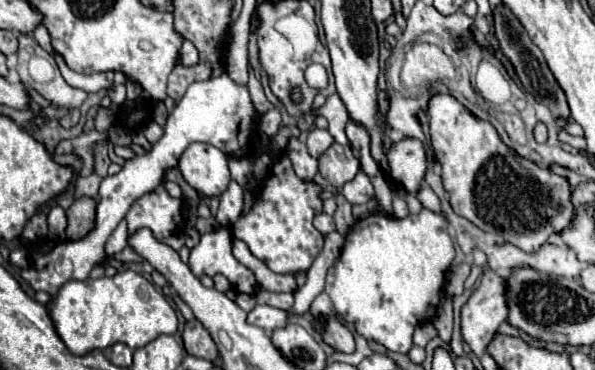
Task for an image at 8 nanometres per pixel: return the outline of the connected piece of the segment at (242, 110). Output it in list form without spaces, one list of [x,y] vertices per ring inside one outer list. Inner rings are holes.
[[[221,74],[221,76],[205,80],[205,82],[193,82],[187,88],[185,96],[177,102],[175,110],[169,114],[163,138],[157,144],[153,144],[153,148],[149,152],[145,152],[143,156],[135,156],[131,160],[125,160],[123,168],[115,176],[103,178],[103,182],[99,186],[99,198],[97,198],[95,228],[79,240],[57,242],[47,252],[41,252],[41,250],[33,252],[29,268],[21,270],[21,278],[33,290],[43,290],[43,292],[55,296],[59,292],[59,288],[67,282],[55,270],[55,262],[67,258],[73,264],[71,278],[73,280],[85,280],[97,264],[103,264],[107,260],[105,242],[107,242],[109,234],[117,228],[117,224],[125,218],[129,206],[137,198],[141,198],[143,194],[147,194],[147,192],[151,192],[151,190],[155,190],[163,184],[165,172],[169,168],[177,166],[179,156],[183,154],[183,150],[189,144],[207,142],[207,144],[219,148],[221,152],[225,152],[227,156],[233,156],[233,158],[243,156],[247,152],[247,146],[249,146],[249,136],[251,136],[251,130],[253,130],[255,114],[257,112],[255,112],[255,106],[251,102],[249,88],[241,86],[241,84],[235,84],[227,74]]]

